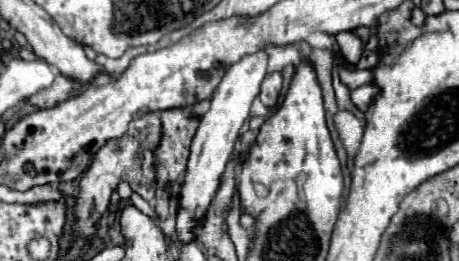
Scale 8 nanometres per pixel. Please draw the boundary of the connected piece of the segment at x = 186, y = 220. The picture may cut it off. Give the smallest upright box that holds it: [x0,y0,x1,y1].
[176,49,268,243]

